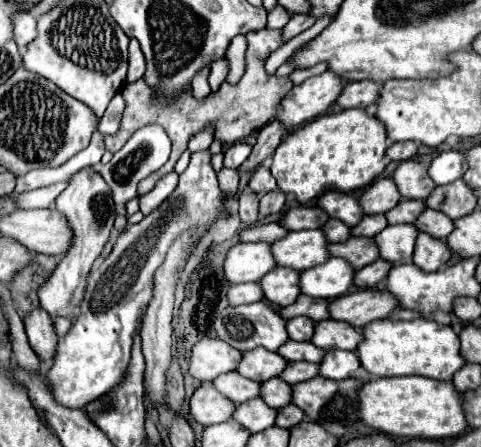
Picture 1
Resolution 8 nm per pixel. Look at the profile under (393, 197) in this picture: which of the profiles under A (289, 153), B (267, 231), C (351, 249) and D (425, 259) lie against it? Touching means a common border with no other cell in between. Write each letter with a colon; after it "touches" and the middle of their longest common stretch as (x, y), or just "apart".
A: touches (368, 186)
B: apart
C: apart
D: apart

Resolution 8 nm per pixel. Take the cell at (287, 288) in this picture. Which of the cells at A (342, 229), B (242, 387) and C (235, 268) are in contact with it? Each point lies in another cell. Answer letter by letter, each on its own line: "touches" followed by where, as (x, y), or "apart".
A: apart
B: apart
C: touches (267, 273)

